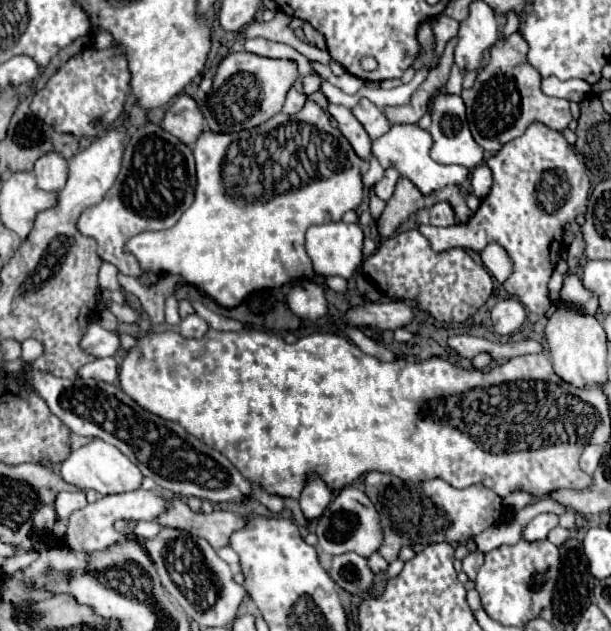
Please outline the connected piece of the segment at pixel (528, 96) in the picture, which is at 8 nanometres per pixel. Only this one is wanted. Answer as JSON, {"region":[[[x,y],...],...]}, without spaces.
{"region":[[[513,33],[509,39],[499,39],[491,51],[489,65],[477,73],[475,85],[461,91],[471,135],[485,151],[499,151],[499,145],[523,135],[531,123],[543,123],[553,131],[563,131],[571,121],[569,101],[547,97],[541,91],[541,75],[527,63],[525,53],[527,45],[519,33]]]}

